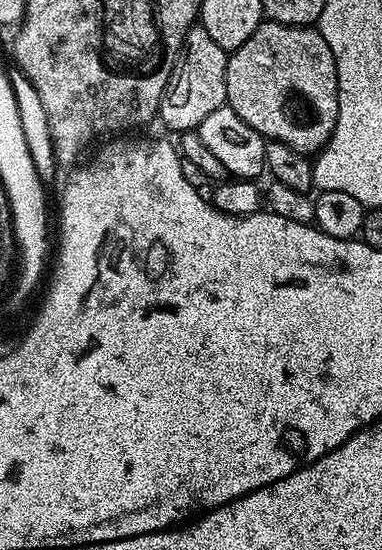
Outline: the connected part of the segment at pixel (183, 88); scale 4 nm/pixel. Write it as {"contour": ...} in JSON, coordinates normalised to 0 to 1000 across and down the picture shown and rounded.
{"contour":[[[524,44],[503,47],[487,64],[482,84],[461,102],[461,120],[450,125],[445,144],[435,151],[435,165],[419,182],[414,220],[440,235],[453,235],[461,245],[521,236],[529,216],[542,216],[571,195],[592,189],[592,122],[599,98]]]}

